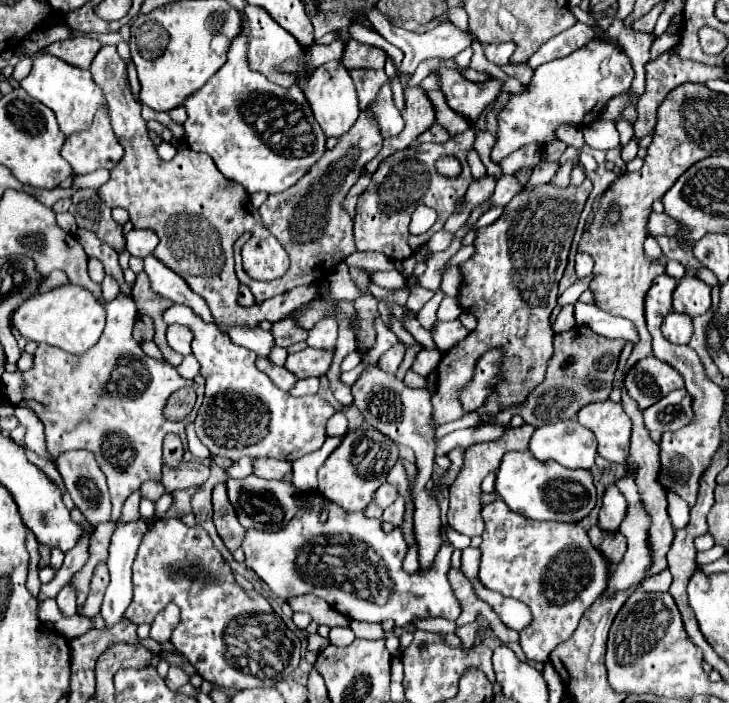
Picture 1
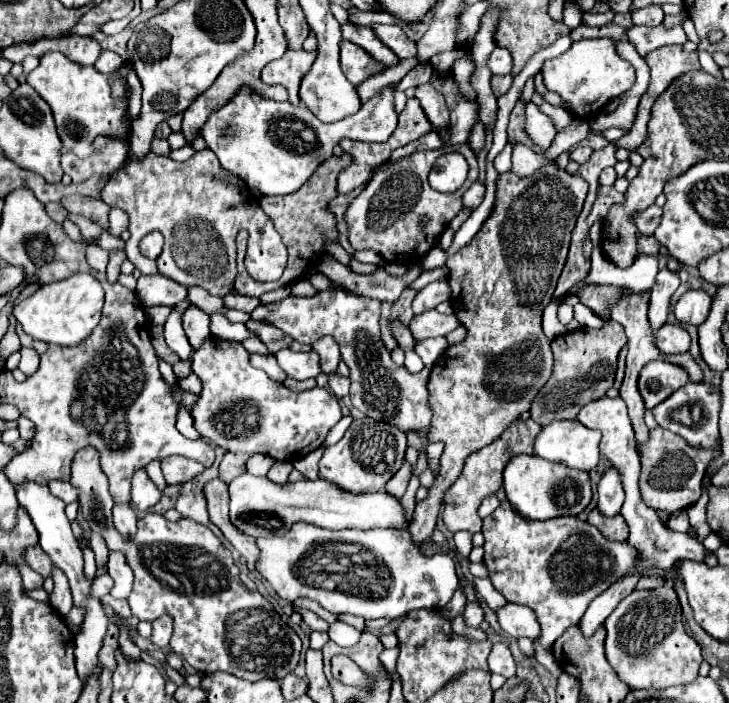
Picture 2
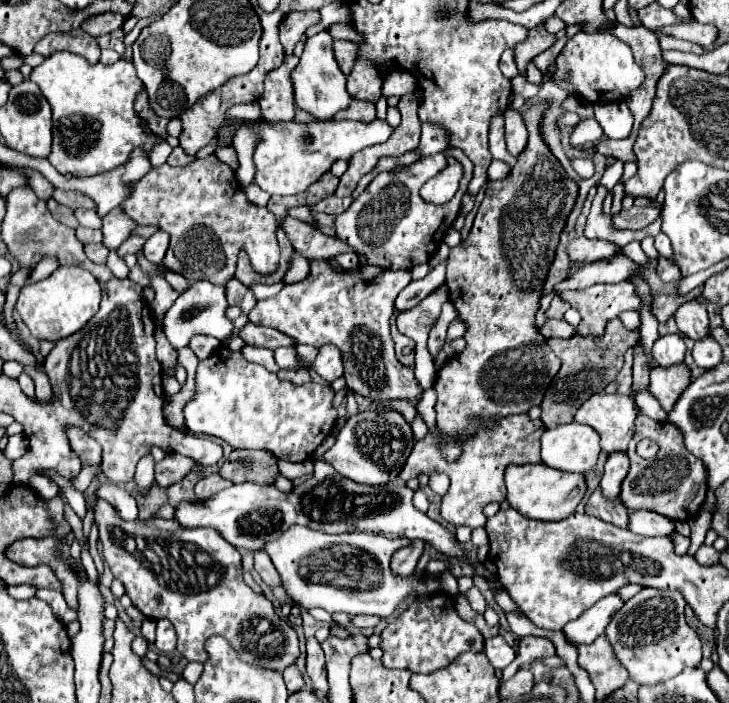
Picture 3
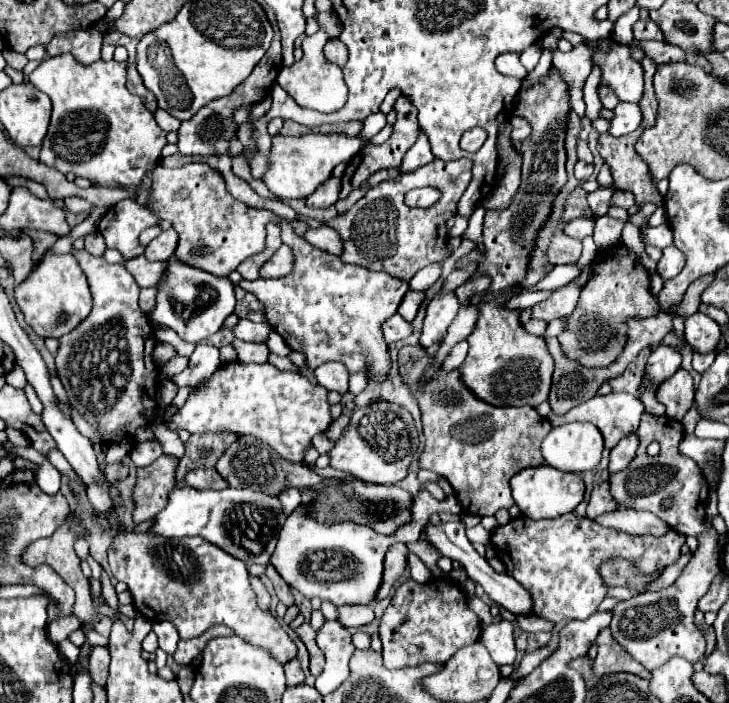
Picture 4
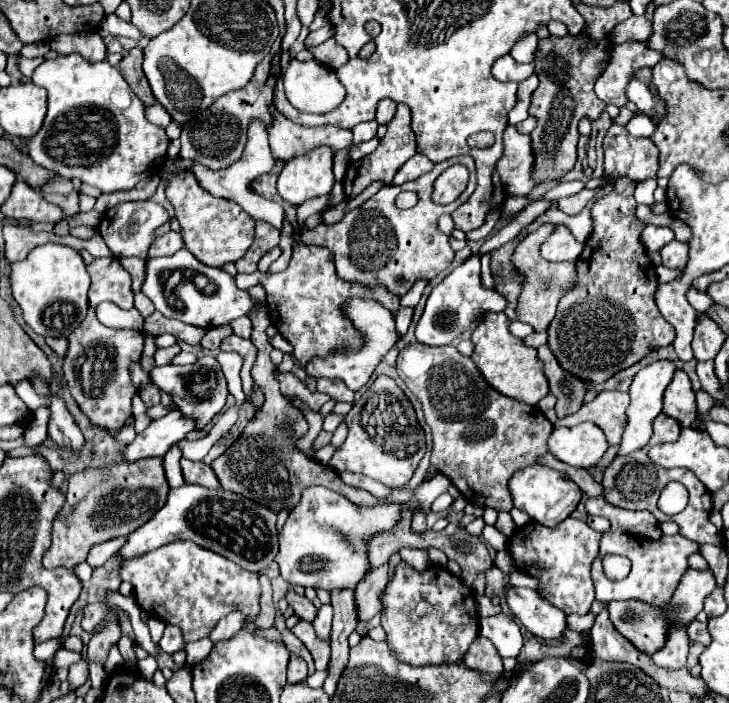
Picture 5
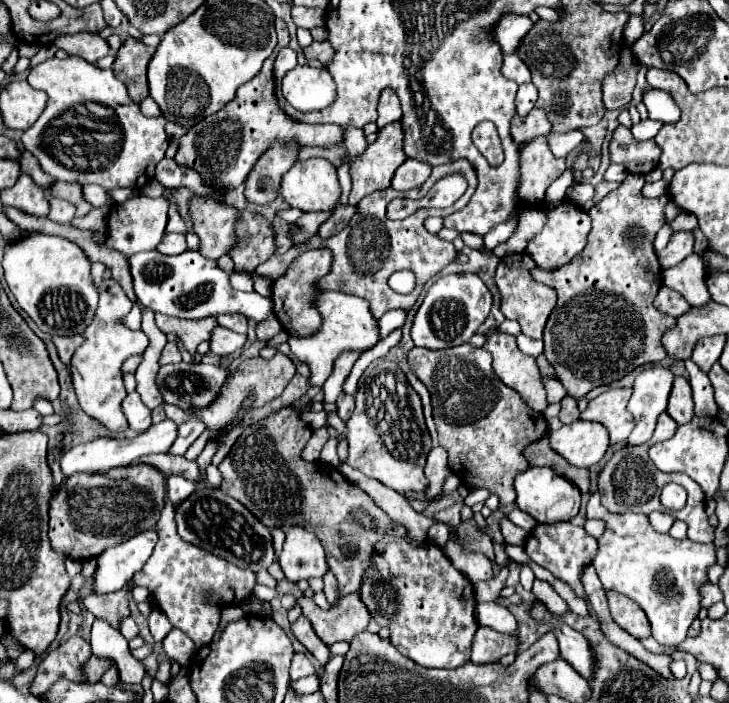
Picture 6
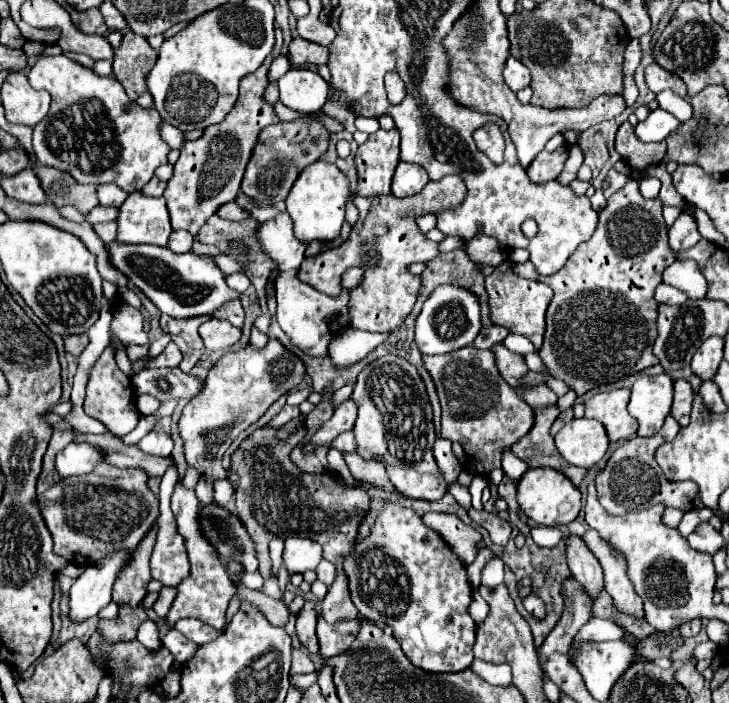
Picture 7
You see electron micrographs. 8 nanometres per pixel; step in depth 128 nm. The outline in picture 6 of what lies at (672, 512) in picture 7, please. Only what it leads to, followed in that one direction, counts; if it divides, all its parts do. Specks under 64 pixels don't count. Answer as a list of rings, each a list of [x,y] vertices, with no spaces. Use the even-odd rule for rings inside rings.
[[[652,512],[652,514],[650,514],[650,522],[652,522],[654,530],[666,534],[666,532],[672,528],[672,524],[676,522],[676,518],[670,516],[670,514],[666,514],[666,512]]]

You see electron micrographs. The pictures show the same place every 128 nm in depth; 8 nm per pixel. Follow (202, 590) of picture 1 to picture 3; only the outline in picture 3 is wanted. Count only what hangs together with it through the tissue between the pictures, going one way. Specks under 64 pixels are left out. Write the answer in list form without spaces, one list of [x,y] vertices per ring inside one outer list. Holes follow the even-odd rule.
[[[66,426],[68,432],[68,440],[72,450],[80,456],[82,466],[90,466],[90,464],[98,464],[102,460],[102,452],[96,452],[96,440],[90,438],[82,428],[76,426]],[[104,500],[96,502],[96,518],[102,542],[102,556],[110,566],[114,578],[122,580],[126,586],[126,594],[132,598],[132,604],[146,616],[146,618],[168,618],[178,634],[178,654],[190,662],[204,662],[208,658],[204,650],[204,642],[220,634],[224,636],[244,660],[256,664],[260,668],[272,668],[282,672],[290,664],[296,662],[298,650],[298,636],[290,624],[286,624],[272,608],[272,602],[256,594],[246,582],[242,580],[242,556],[236,548],[232,548],[216,530],[212,528],[182,528],[176,520],[134,520],[126,522],[118,516],[118,512]],[[132,538],[134,550],[126,550],[124,542]],[[204,550],[214,550],[214,558],[208,556]]]

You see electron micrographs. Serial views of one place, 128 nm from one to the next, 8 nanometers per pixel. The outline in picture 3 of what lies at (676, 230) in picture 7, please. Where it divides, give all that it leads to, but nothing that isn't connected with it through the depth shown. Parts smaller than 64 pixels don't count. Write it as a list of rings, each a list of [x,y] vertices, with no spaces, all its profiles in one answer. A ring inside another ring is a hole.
[[[658,258],[658,264],[656,264],[656,272],[658,272],[658,276],[660,276],[660,280],[662,282],[678,282],[680,278],[682,278],[682,274],[680,274],[680,268],[676,266],[676,262],[674,260],[668,260],[668,258]]]

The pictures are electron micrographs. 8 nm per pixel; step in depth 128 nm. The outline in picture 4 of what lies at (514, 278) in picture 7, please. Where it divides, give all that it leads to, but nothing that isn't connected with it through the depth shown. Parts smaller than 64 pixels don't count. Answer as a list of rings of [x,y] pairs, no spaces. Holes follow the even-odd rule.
[[[558,230],[552,236],[546,256],[548,256],[548,262],[552,264],[576,264],[580,258],[580,252],[582,252],[582,244]],[[568,284],[560,290],[556,290],[548,300],[532,306],[532,318],[552,322],[556,318],[568,316],[576,308],[578,294],[580,294],[580,288],[576,284]]]

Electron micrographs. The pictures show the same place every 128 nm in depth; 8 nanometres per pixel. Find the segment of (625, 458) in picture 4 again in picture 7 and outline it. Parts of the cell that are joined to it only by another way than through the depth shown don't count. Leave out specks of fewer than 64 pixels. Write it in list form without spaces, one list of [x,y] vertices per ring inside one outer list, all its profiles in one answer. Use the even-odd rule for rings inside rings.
[[[668,374],[640,376],[632,386],[628,404],[630,414],[638,420],[638,436],[654,436],[672,406],[672,378]]]

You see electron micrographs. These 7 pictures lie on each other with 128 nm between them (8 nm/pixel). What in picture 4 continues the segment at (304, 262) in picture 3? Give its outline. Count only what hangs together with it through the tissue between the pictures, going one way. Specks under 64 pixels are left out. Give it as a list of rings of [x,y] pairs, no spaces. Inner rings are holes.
[[[282,244],[278,251],[260,268],[262,278],[281,278],[292,271],[294,256],[289,246]]]

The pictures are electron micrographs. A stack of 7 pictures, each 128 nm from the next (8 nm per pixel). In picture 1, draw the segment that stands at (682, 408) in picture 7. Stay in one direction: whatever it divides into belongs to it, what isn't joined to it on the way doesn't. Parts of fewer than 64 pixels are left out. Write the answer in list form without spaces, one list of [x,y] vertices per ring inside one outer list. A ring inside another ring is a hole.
[[[648,356],[648,358],[640,360],[628,372],[624,384],[628,388],[628,394],[644,410],[644,408],[656,404],[664,394],[668,394],[676,388],[682,388],[684,380],[666,362],[658,360],[656,356]]]

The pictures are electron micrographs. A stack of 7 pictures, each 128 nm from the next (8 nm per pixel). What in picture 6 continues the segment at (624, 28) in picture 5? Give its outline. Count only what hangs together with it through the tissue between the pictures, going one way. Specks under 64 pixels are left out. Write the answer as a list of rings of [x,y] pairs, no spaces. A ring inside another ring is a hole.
[[[630,16],[630,18],[628,18],[628,24],[626,24],[626,28],[624,28],[624,40],[626,40],[628,44],[632,44],[632,42],[636,42],[642,34],[644,34],[644,20],[642,20],[642,16]]]

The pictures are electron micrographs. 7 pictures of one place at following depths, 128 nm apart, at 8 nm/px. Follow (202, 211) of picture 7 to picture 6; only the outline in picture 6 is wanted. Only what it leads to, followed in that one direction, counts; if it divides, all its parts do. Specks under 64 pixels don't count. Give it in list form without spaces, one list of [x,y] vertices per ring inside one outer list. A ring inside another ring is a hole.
[[[276,20],[278,30],[278,46],[272,52],[268,60],[264,60],[262,70],[248,80],[248,84],[242,84],[234,96],[232,102],[228,102],[218,114],[212,114],[204,118],[200,124],[192,126],[186,136],[180,138],[180,146],[176,152],[176,164],[190,166],[200,174],[204,184],[208,184],[214,190],[230,192],[238,188],[256,160],[264,154],[264,150],[274,140],[282,142],[300,142],[304,148],[308,146],[322,146],[332,148],[342,142],[342,128],[336,124],[300,124],[278,108],[276,96],[274,96],[274,76],[272,76],[272,64],[280,48],[288,46],[288,30],[284,20]],[[170,200],[170,210],[168,210],[168,226],[166,226],[166,232],[182,232],[186,234],[186,222],[180,218],[178,214],[178,208],[176,204]]]

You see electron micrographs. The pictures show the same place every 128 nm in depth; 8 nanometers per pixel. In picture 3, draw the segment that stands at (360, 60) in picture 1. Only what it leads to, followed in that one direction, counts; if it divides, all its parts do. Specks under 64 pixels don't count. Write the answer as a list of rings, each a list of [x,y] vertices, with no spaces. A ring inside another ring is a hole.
[[[334,40],[332,52],[334,52],[334,58],[336,58],[340,70],[344,74],[348,74],[350,68],[354,66],[354,60],[356,60],[356,44],[346,42],[346,40]]]

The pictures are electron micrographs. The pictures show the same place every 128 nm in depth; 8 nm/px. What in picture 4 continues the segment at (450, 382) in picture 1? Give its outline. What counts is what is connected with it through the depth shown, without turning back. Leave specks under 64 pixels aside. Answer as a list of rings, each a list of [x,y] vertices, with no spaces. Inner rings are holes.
[[[552,66],[550,76],[530,90],[518,94],[514,114],[526,118],[532,124],[532,134],[520,144],[522,152],[522,184],[506,210],[488,210],[484,216],[484,252],[472,250],[464,256],[456,266],[462,266],[470,260],[478,260],[480,266],[476,272],[488,272],[492,276],[492,286],[488,292],[510,290],[526,276],[526,264],[530,260],[530,250],[534,246],[534,238],[538,228],[546,222],[552,200],[566,184],[566,130],[568,130],[568,114],[570,114],[570,94],[568,84],[560,76],[560,72]],[[478,294],[472,298],[472,304],[480,304],[480,318],[466,338],[470,344],[468,356],[460,366],[464,384],[484,402],[494,406],[532,406],[536,408],[540,402],[548,398],[550,378],[554,372],[552,356],[548,354],[546,342],[540,336],[528,334],[520,320],[518,310],[504,310],[502,304],[510,296],[502,296],[490,302],[484,302],[486,294]],[[392,544],[392,548],[386,552],[386,556],[384,556],[384,582],[380,586],[380,592],[376,594],[376,602],[384,600],[388,596],[396,578],[404,572],[406,552],[408,552],[408,548],[404,544]]]

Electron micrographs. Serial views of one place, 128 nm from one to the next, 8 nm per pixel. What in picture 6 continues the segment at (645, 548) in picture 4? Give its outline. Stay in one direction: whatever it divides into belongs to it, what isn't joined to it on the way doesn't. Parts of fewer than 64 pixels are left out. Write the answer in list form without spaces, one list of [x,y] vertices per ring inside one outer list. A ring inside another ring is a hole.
[[[560,522],[560,524],[552,524],[552,526],[542,526],[540,524],[540,526],[536,526],[530,532],[524,548],[526,548],[528,556],[536,564],[548,568],[554,576],[558,576],[560,580],[568,582],[572,586],[572,590],[580,598],[584,598],[584,590],[582,590],[582,582],[580,582],[580,572],[582,572],[582,568],[586,564],[590,564],[594,560],[596,548],[598,548],[596,540],[592,536],[588,536],[584,528],[578,528],[578,526],[570,524],[570,522]]]

